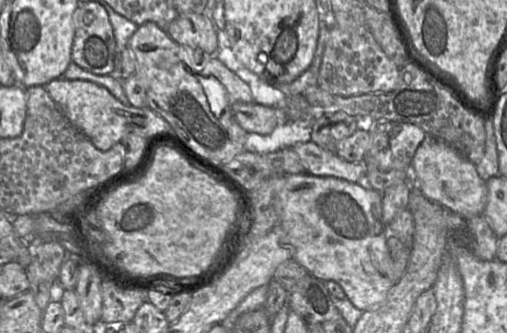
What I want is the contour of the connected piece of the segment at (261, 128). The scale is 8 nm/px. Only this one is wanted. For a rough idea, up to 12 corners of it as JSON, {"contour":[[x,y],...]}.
{"contour":[[236,102],[233,116],[247,133],[270,134],[273,107]]}

